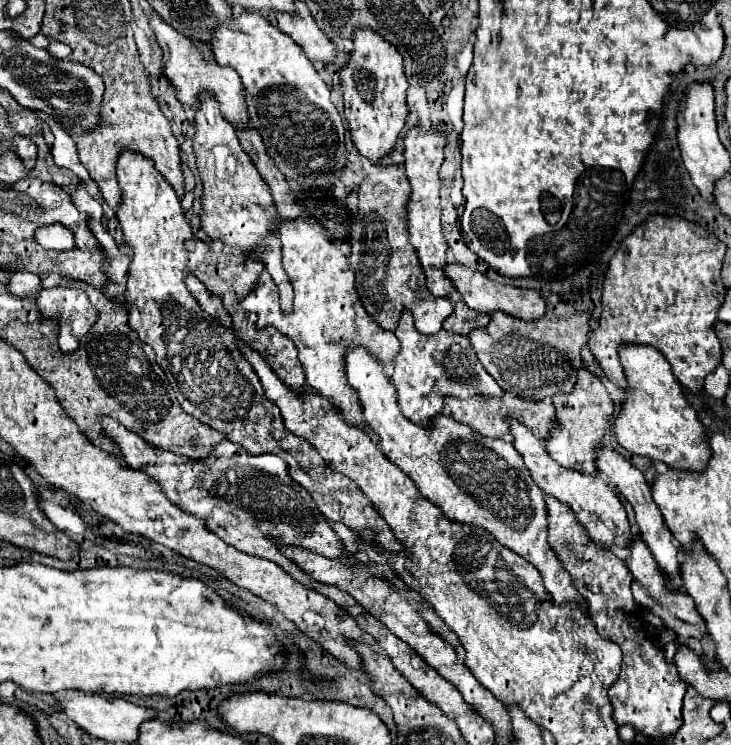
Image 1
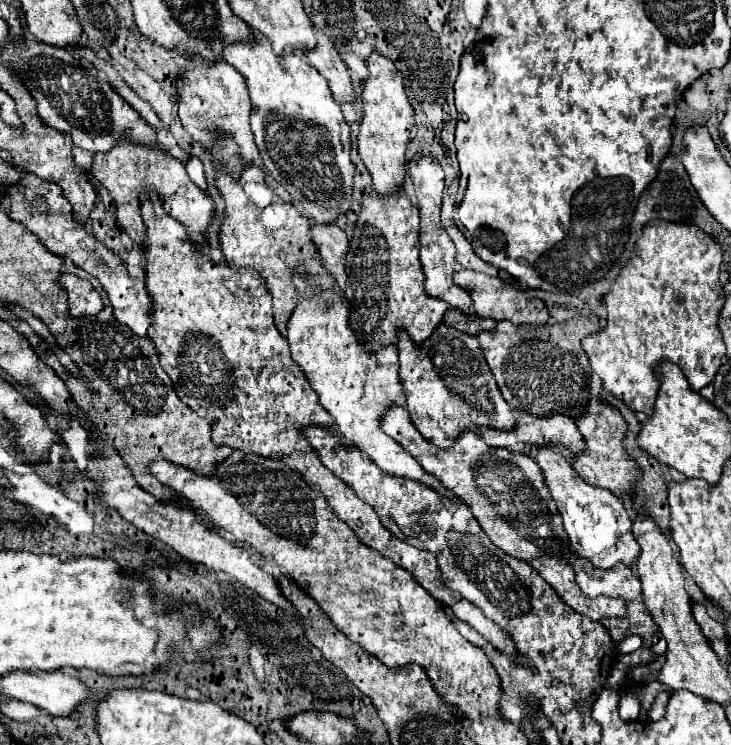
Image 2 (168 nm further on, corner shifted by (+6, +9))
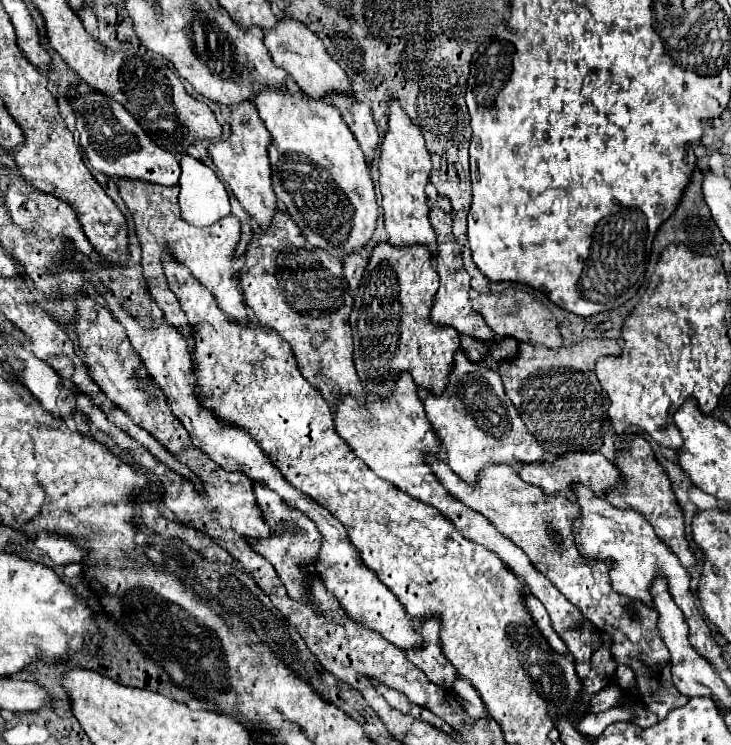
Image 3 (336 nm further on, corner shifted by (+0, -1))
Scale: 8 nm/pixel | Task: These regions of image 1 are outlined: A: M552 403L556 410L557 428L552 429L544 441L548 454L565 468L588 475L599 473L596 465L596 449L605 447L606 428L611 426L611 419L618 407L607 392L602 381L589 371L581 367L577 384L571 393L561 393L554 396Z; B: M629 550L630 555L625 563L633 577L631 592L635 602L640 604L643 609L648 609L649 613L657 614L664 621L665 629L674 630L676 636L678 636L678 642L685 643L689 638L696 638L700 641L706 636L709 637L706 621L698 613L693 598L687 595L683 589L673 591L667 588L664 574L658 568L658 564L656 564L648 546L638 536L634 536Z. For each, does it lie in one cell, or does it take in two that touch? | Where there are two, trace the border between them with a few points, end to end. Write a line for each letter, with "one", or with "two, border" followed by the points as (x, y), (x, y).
A: one
B: one

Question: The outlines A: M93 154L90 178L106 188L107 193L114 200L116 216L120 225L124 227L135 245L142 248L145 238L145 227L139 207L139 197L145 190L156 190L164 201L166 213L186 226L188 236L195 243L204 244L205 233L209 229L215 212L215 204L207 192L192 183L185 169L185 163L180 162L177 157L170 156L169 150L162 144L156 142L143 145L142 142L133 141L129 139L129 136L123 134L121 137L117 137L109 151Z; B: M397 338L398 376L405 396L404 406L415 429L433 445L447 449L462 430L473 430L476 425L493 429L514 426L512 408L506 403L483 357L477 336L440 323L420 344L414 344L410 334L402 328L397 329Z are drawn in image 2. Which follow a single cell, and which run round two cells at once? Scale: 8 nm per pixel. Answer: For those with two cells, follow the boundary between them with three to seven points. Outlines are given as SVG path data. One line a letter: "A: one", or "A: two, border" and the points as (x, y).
A: one
B: one

